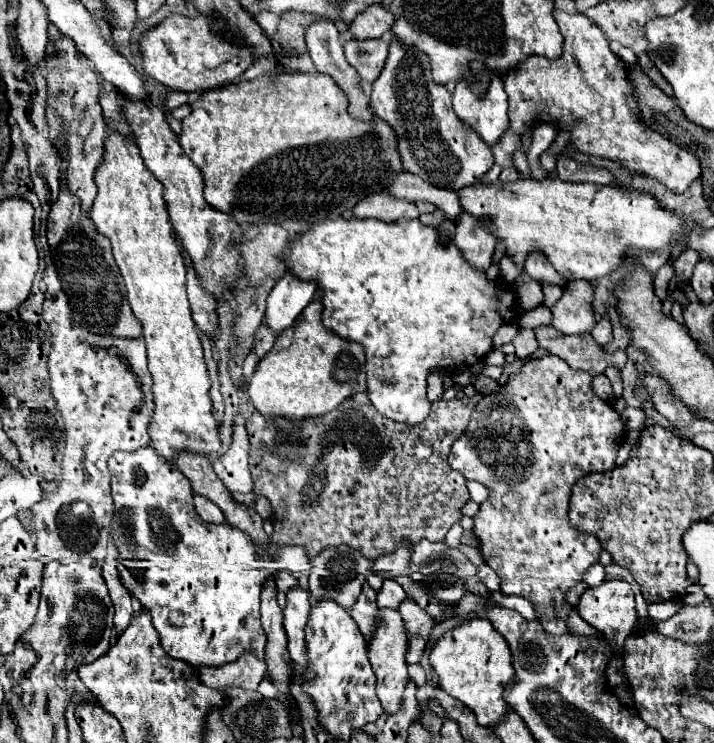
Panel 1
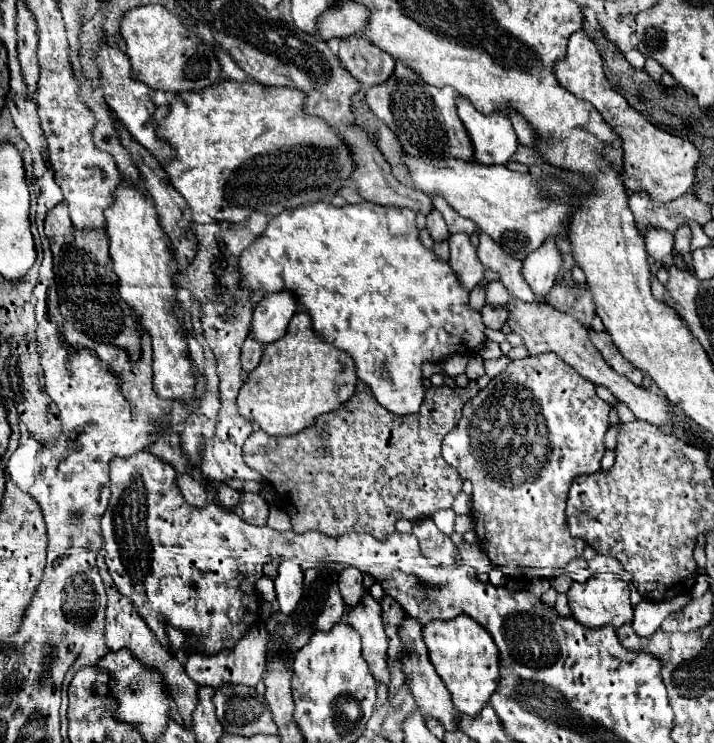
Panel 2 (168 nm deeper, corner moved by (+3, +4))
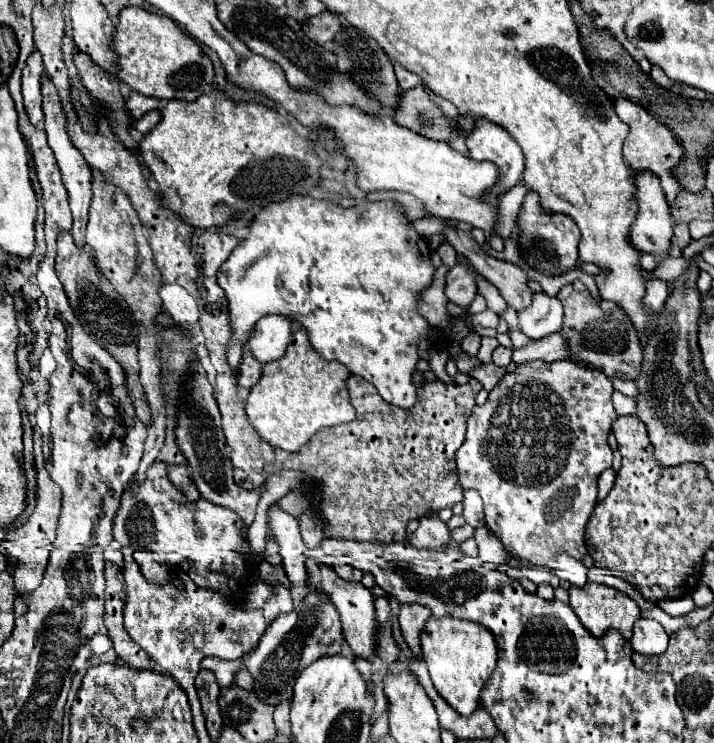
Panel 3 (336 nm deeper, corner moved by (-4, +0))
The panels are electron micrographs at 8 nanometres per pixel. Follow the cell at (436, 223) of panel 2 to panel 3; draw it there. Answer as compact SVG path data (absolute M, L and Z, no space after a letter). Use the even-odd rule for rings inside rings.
M444 243L444 245L438 249L438 255L440 255L442 263L444 263L448 269L452 269L452 267L456 265L456 251L454 251L454 247L452 247L452 245Z

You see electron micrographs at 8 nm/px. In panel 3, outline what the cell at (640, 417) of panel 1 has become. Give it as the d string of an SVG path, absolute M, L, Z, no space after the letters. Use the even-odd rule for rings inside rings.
M614 391L612 394L612 399L614 399L614 409L618 415L634 415L636 411L636 401L632 397L626 397L618 391Z

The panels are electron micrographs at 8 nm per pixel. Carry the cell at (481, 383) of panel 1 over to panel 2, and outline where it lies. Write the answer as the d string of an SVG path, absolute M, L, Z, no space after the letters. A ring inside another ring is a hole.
M473 355L473 357L469 359L469 365L467 365L465 375L467 375L471 381L475 381L475 379L479 379L483 373L485 373L485 371L483 371L483 359L481 359L479 355Z

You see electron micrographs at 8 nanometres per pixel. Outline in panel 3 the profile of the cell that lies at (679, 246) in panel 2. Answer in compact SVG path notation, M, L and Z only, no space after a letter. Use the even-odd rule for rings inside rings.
M678 223L678 225L674 225L674 235L672 235L672 241L680 247L680 249L684 249L688 243L690 243L690 231L688 231L688 225L686 223Z

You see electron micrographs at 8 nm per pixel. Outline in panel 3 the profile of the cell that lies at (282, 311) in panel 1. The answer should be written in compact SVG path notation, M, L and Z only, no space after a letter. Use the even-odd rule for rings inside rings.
M266 315L260 319L248 339L248 349L254 359L262 365L280 359L290 343L290 327L292 321L282 315Z

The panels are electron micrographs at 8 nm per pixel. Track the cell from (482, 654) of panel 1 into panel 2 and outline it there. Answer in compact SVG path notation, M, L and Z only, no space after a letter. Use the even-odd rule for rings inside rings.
M457 615L451 621L427 623L423 629L423 641L429 649L433 667L451 693L455 707L465 715L477 715L477 711L489 703L489 697L501 679L497 645L491 635L477 621L469 619L469 615Z

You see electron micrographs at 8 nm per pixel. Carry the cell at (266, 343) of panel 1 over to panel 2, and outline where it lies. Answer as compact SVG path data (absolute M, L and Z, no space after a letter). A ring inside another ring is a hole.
M247 337L245 343L243 343L243 353L241 353L241 365L245 369L245 373L253 371L261 359L261 353L263 353L263 343L257 343L257 339L253 337Z

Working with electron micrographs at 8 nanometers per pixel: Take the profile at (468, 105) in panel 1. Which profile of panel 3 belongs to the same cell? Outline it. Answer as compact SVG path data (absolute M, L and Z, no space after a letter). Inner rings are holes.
M478 119L466 137L466 147L468 157L474 161L490 161L496 165L498 181L490 189L490 195L500 197L520 181L524 171L522 149L500 125Z

